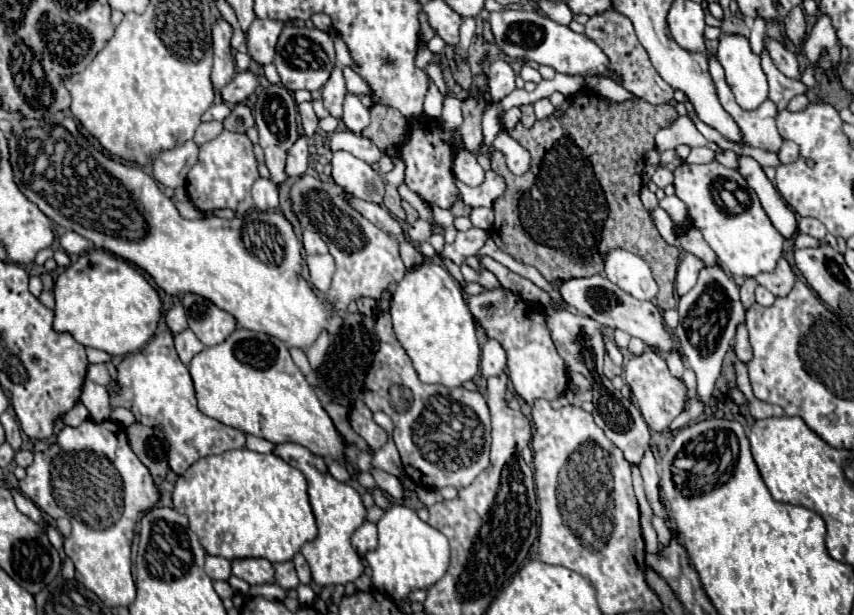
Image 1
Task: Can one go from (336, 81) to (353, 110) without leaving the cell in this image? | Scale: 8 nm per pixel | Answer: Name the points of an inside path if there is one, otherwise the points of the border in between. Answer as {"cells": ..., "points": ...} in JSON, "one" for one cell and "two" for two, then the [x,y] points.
{"cells":"two","points":[[340,120],[343,115],[342,105],[344,104],[345,96],[348,93]]}

